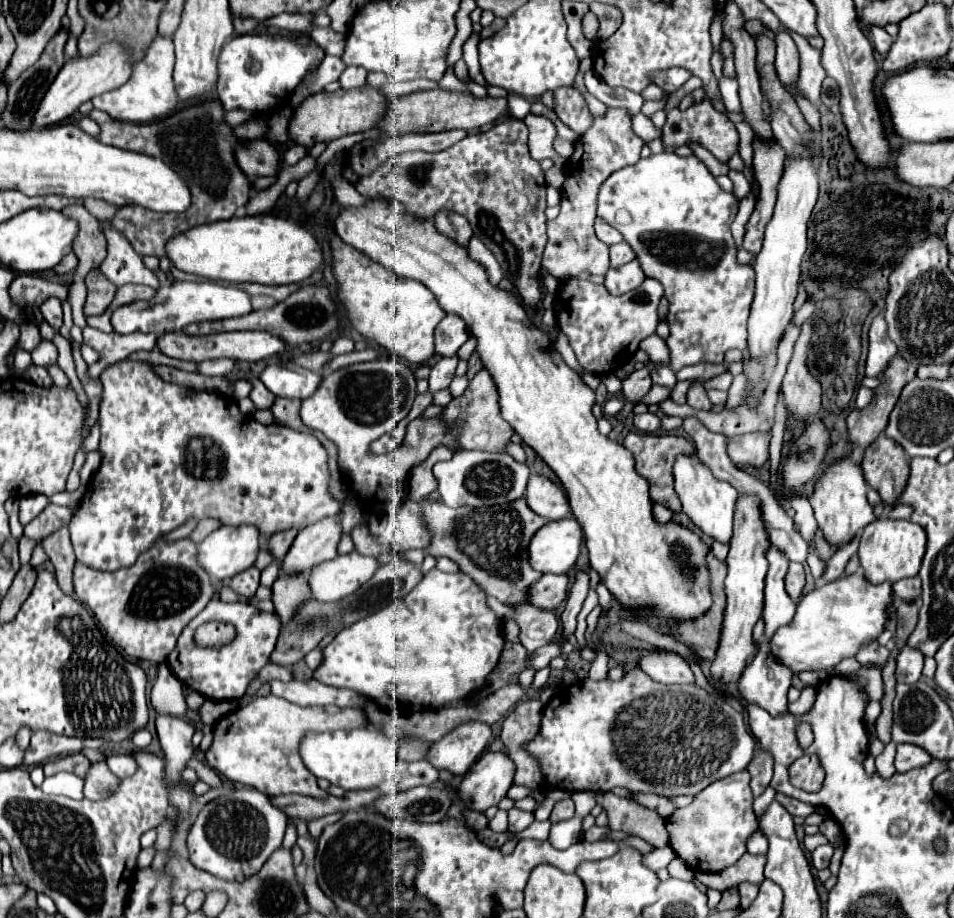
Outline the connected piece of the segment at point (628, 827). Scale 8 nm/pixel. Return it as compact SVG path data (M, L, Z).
M597 793L597 803L607 811L609 827L613 831L625 831L629 835L641 837L655 847L669 845L665 819L659 817L659 813L613 793Z

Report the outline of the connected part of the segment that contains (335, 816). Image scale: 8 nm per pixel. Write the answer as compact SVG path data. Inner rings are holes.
M331 813L331 815L325 815L325 817L313 819L313 821L309 821L309 833L317 839L317 837L319 837L319 833L323 831L323 827L325 827L325 825L339 821L341 817L343 817L343 813Z

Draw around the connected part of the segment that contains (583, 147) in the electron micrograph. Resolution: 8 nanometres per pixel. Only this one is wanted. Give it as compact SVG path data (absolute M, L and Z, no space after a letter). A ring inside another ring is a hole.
M609 109L605 117L595 117L591 129L579 137L577 145L575 145L575 151L573 151L573 143L567 143L563 141L561 137L555 139L553 147L555 151L569 159L567 165L565 165L565 183L561 187L561 213L553 219L553 221L547 221L547 247L545 247L545 253L543 253L543 269L547 273L551 273L553 277L565 277L565 275L579 275L583 271L587 271L589 275L605 275L607 269L609 269L609 247L605 243L601 243L593 231L593 221L595 221L595 207L597 207L597 193L599 193L599 187L601 183L617 169L621 167L627 167L627 165L635 165L639 159L641 159L641 149L643 149L643 141L633 133L631 129L631 117L627 115L627 111L623 109Z

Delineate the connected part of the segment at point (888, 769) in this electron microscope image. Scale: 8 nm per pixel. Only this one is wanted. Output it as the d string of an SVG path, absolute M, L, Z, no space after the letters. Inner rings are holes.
M889 743L885 747L885 751L875 759L875 767L877 771L881 773L881 777L891 777L895 773L895 767L893 767L893 759L895 759L895 743Z

